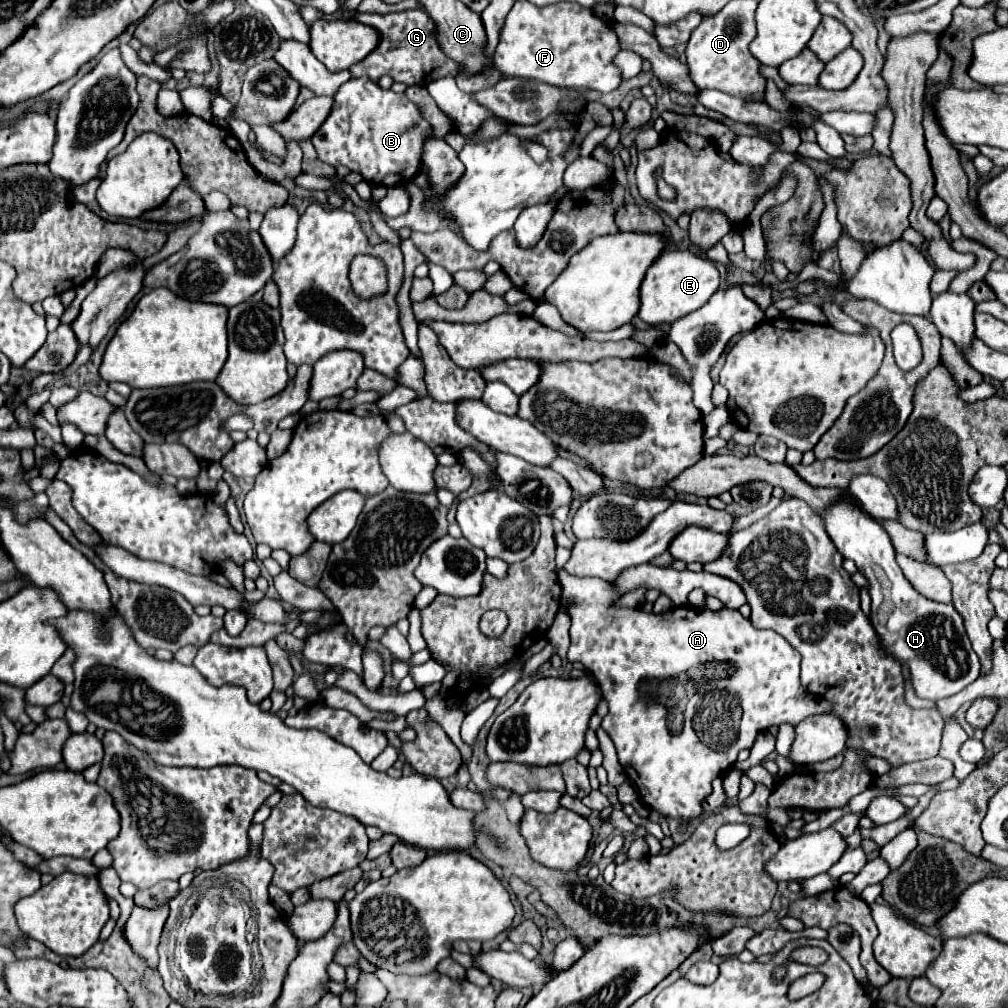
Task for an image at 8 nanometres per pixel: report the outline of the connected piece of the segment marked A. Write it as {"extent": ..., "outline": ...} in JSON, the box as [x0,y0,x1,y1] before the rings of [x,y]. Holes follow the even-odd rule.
{"extent":[559,569,831,821],"outline":[[[559,569],[559,581],[563,587],[563,597],[571,597],[575,599],[575,605],[569,609],[571,615],[571,627],[569,630],[570,646],[567,652],[567,659],[570,663],[581,662],[585,667],[589,667],[593,671],[593,675],[599,681],[599,687],[609,703],[609,713],[603,717],[603,729],[609,733],[609,737],[615,743],[617,749],[617,757],[619,757],[619,765],[623,767],[627,779],[631,779],[639,791],[639,797],[651,807],[651,811],[657,811],[665,817],[677,819],[677,821],[691,821],[701,817],[703,813],[703,801],[711,795],[711,781],[715,777],[721,777],[727,769],[733,767],[733,763],[737,761],[737,753],[741,749],[751,749],[755,737],[765,731],[771,725],[779,725],[783,721],[791,721],[793,725],[797,725],[799,721],[803,721],[809,715],[815,713],[827,713],[831,707],[829,703],[822,697],[817,697],[809,693],[801,681],[799,681],[799,663],[801,663],[801,655],[775,631],[771,629],[755,629],[751,625],[749,619],[743,619],[739,611],[731,611],[731,609],[719,609],[719,611],[709,611],[709,609],[699,609],[699,607],[673,607],[665,613],[645,613],[641,607],[629,609],[615,609],[613,601],[617,599],[617,593],[613,591],[609,581],[603,579],[595,579],[595,577],[577,577],[567,573],[565,569]],[[737,715],[747,715],[747,717],[757,717],[757,723],[745,723],[745,721],[735,721]]]}

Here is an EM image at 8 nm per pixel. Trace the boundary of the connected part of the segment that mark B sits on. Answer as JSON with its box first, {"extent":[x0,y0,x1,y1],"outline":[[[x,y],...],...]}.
{"extent":[311,77,431,187],"outline":[[[361,77],[361,79],[349,79],[343,83],[335,97],[333,97],[333,109],[325,123],[319,127],[319,131],[311,137],[317,157],[323,163],[329,163],[333,167],[345,165],[351,171],[363,175],[367,183],[373,181],[373,185],[393,187],[399,183],[409,183],[413,175],[421,169],[421,153],[423,153],[423,141],[431,135],[431,125],[421,117],[421,111],[415,103],[411,103],[403,93],[383,91],[377,83]]]}

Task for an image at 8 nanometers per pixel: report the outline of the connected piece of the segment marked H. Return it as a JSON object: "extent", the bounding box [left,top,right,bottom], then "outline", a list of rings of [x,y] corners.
{"extent":[819,501,981,701],"outline":[[[849,501],[831,505],[827,511],[819,511],[819,515],[825,519],[827,533],[839,553],[855,561],[857,571],[867,579],[871,595],[871,625],[883,643],[883,651],[893,655],[899,665],[907,665],[915,695],[939,701],[973,683],[981,673],[981,663],[965,633],[963,617],[951,603],[935,603],[915,591],[895,561],[895,549],[885,529]]]}

